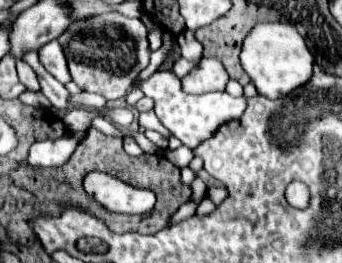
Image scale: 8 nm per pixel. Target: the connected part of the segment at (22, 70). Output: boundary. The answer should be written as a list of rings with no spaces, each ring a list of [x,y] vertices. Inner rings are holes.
[[[21,60],[16,63],[16,68],[18,70],[18,76],[20,76],[20,80],[22,80],[22,84],[24,84],[28,90],[38,92],[38,90],[40,90],[40,84],[38,84],[36,72]]]

